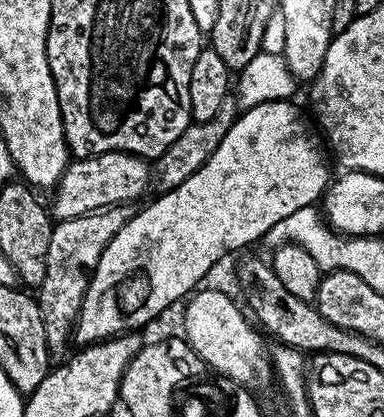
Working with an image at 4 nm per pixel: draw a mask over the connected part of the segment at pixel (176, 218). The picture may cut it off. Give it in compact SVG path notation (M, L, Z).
M280 99L277 101L260 101L258 105L254 105L252 109L245 109L232 120L231 127L225 139L221 139L221 143L217 147L217 151L213 151L213 155L197 170L193 175L189 175L189 179L185 179L174 187L168 188L167 193L160 195L156 201L151 201L139 214L128 216L126 223L121 227L121 231L117 231L117 235L113 235L111 242L103 249L103 254L95 268L91 270L91 275L87 283L87 293L83 296L83 305L79 309L77 318L80 326L84 325L87 329L99 329L99 337L103 339L114 338L116 335L126 334L126 329L135 329L138 325L143 325L146 321L151 321L154 317L159 317L174 301L182 302L196 288L195 284L222 259L226 253L231 253L234 249L243 249L246 245L251 245L255 240L257 242L263 239L266 232L273 228L279 222L286 222L286 217L294 215L298 209L303 209L306 205L311 205L315 200L317 202L327 192L329 186L329 178L327 179L327 161L323 158L324 146L321 144L320 138L317 136L314 128L307 129L307 121L299 114L299 109L295 105L290 105L290 100Z

